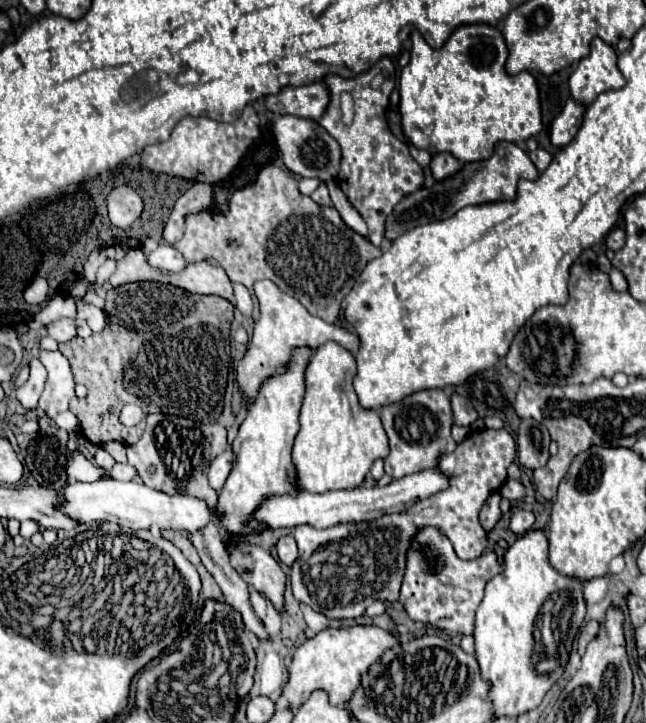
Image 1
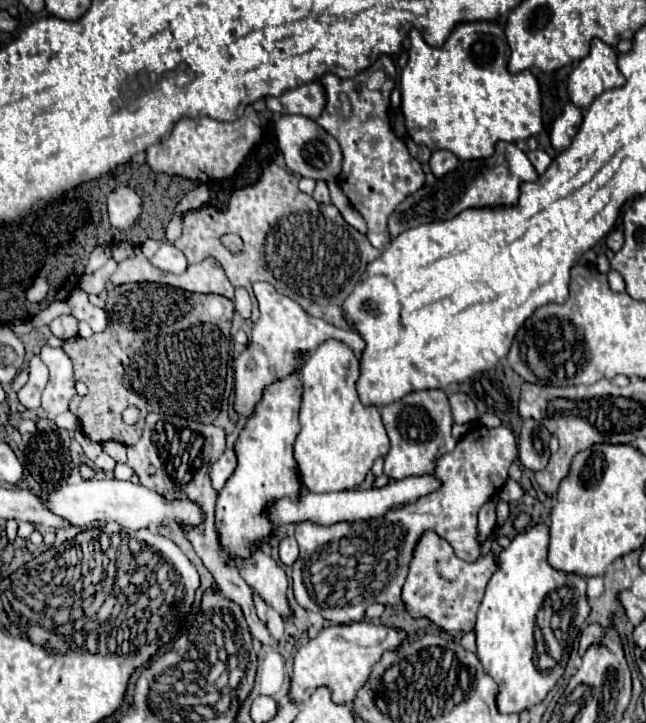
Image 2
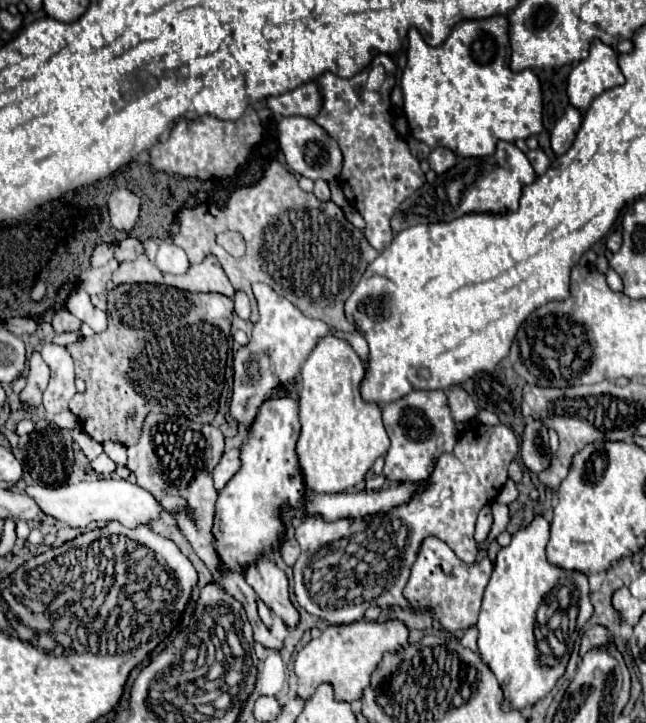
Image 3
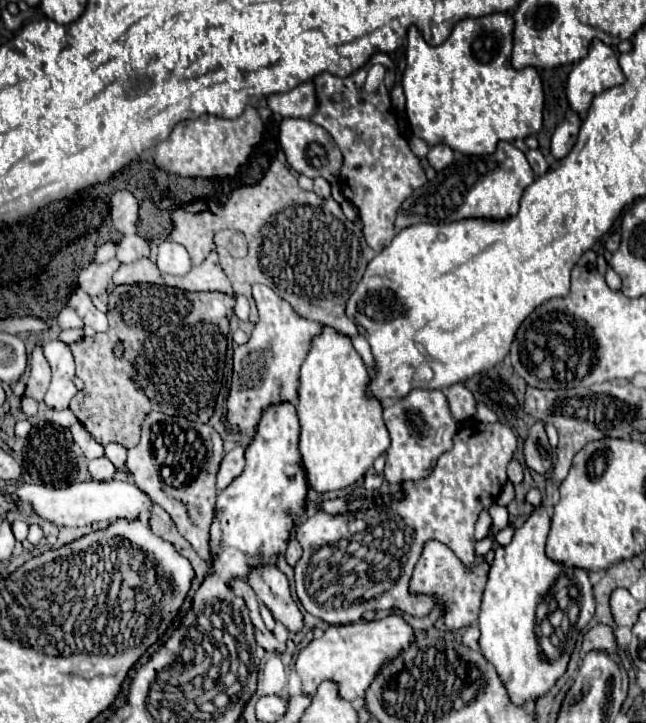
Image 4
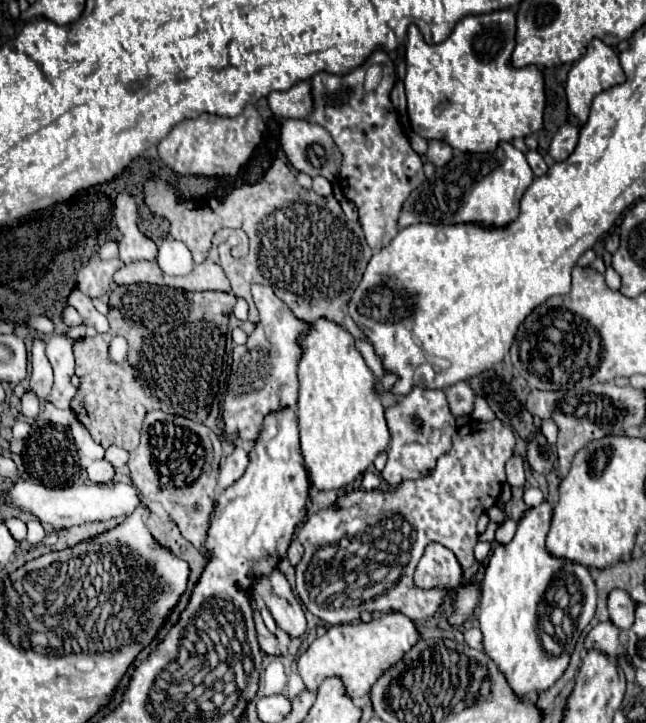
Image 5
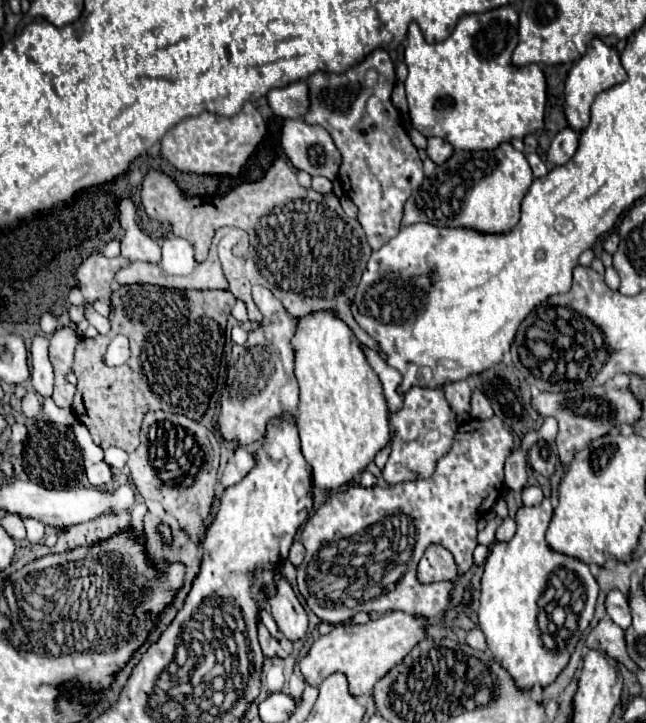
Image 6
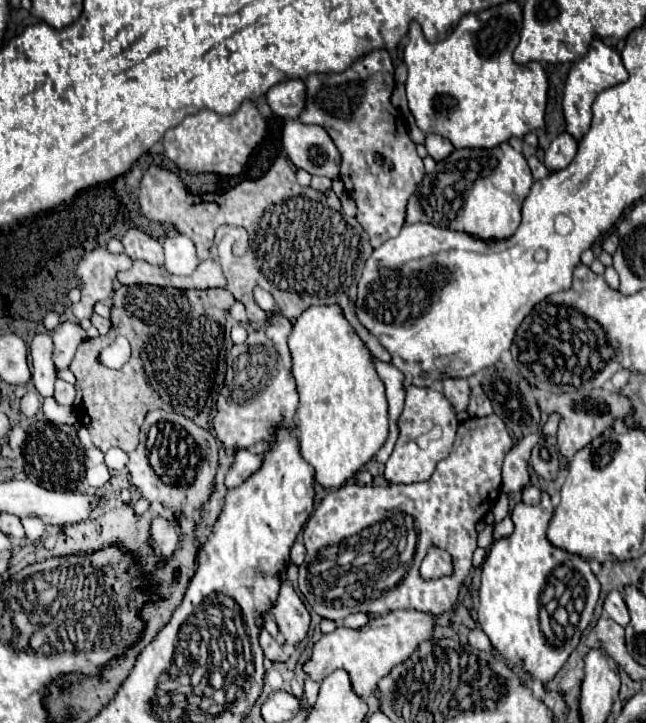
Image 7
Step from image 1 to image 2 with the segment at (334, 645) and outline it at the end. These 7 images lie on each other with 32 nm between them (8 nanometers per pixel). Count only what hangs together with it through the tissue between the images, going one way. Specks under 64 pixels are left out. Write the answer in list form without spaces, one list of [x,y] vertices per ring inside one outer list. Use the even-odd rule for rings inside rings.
[[[352,622],[340,626],[322,628],[322,632],[304,644],[292,662],[292,698],[304,702],[312,696],[318,686],[328,686],[332,700],[336,704],[352,704],[358,690],[366,684],[374,664],[382,658],[386,650],[398,648],[406,638],[406,632],[396,626],[372,624],[372,622]]]

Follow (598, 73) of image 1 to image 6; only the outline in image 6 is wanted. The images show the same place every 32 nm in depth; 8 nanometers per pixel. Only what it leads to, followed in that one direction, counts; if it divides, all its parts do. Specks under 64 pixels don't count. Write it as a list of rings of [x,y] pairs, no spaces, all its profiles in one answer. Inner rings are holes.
[[[594,38],[588,46],[588,52],[580,58],[580,62],[576,62],[570,72],[568,72],[568,78],[566,78],[566,88],[564,88],[564,114],[566,114],[566,120],[568,120],[568,128],[574,130],[576,134],[582,134],[588,124],[590,124],[590,106],[594,102],[594,98],[606,90],[606,88],[612,88],[620,82],[624,82],[628,78],[622,62],[620,62],[620,56],[616,50],[608,48],[602,40]]]

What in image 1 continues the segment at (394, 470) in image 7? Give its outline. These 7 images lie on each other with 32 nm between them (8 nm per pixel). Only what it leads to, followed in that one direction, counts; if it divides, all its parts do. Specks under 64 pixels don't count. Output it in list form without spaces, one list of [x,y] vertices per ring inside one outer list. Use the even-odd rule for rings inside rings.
[[[444,390],[414,392],[400,402],[382,406],[378,412],[384,430],[390,438],[390,454],[384,458],[384,472],[392,478],[402,478],[420,470],[436,468],[440,456],[456,448],[456,442],[450,436],[452,428],[450,400],[444,394]]]

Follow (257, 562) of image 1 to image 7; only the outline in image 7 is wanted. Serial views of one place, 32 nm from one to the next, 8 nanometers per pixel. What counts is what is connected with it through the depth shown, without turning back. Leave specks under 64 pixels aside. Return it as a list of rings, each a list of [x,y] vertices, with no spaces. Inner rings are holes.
[[[282,582],[280,596],[272,608],[272,614],[282,636],[286,638],[286,644],[296,646],[306,638],[310,628],[310,610],[294,592],[290,582]]]

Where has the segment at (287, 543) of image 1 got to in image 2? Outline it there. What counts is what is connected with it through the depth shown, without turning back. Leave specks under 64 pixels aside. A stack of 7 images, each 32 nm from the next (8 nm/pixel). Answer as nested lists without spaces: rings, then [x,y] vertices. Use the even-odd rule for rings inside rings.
[[[284,538],[280,542],[280,560],[286,564],[286,566],[292,566],[298,558],[298,542],[296,538]]]

